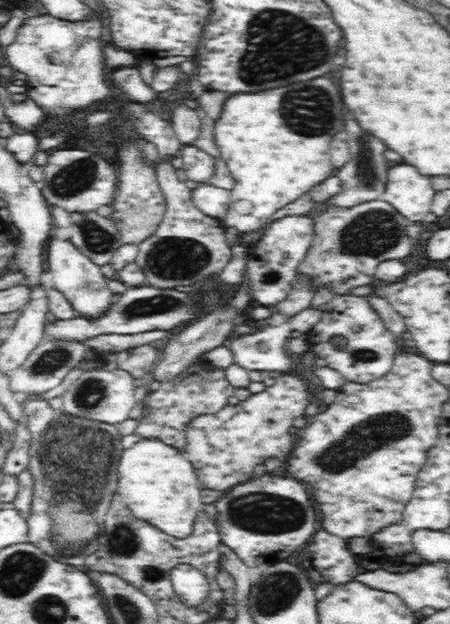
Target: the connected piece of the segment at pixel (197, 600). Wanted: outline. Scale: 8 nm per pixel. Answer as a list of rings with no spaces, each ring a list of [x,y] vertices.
[[[180,564],[169,572],[169,577],[176,594],[189,606],[201,606],[202,602],[208,598],[208,579],[196,567]]]

